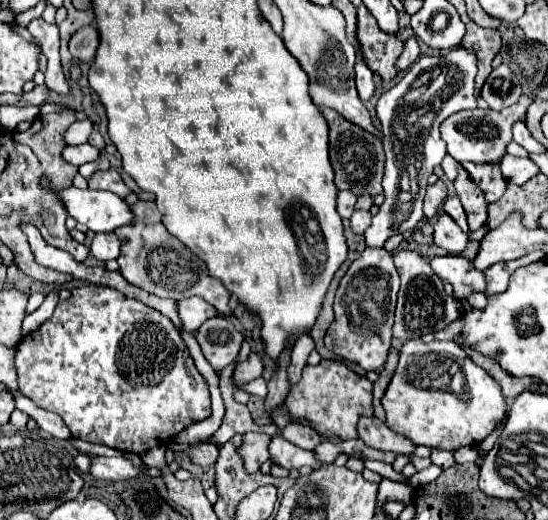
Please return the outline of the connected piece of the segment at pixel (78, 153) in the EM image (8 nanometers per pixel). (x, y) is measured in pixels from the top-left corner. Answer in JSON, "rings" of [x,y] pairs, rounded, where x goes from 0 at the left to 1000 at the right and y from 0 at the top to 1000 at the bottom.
{"rings":[[[151,275],[151,279],[137,279],[137,283],[122,279],[122,283],[115,287],[115,306],[119,306],[122,313],[141,317],[141,321],[151,317],[151,313],[166,313],[166,310],[173,310],[181,298],[184,298],[184,290],[181,290],[177,283],[170,283],[170,279],[159,279],[159,275]]]}

